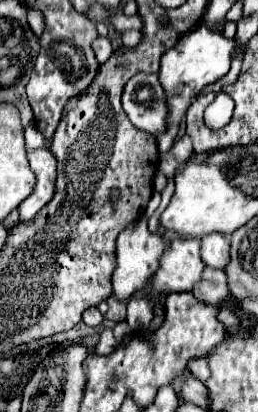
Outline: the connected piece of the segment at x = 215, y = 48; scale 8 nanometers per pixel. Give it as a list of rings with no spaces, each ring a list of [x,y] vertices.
[[[195,27],[193,31],[185,33],[177,45],[173,49],[169,49],[163,59],[161,59],[161,71],[159,71],[159,81],[165,89],[165,95],[167,95],[167,103],[171,107],[171,115],[167,119],[167,131],[163,135],[159,135],[157,139],[157,147],[161,153],[169,151],[171,145],[173,145],[173,139],[177,137],[177,129],[179,129],[179,123],[187,111],[187,107],[191,105],[193,97],[207,85],[219,81],[221,77],[225,77],[231,69],[231,61],[233,61],[233,55],[235,51],[239,49],[239,41],[233,37],[233,39],[227,39],[225,35],[217,33],[217,31],[209,31],[205,27]]]

